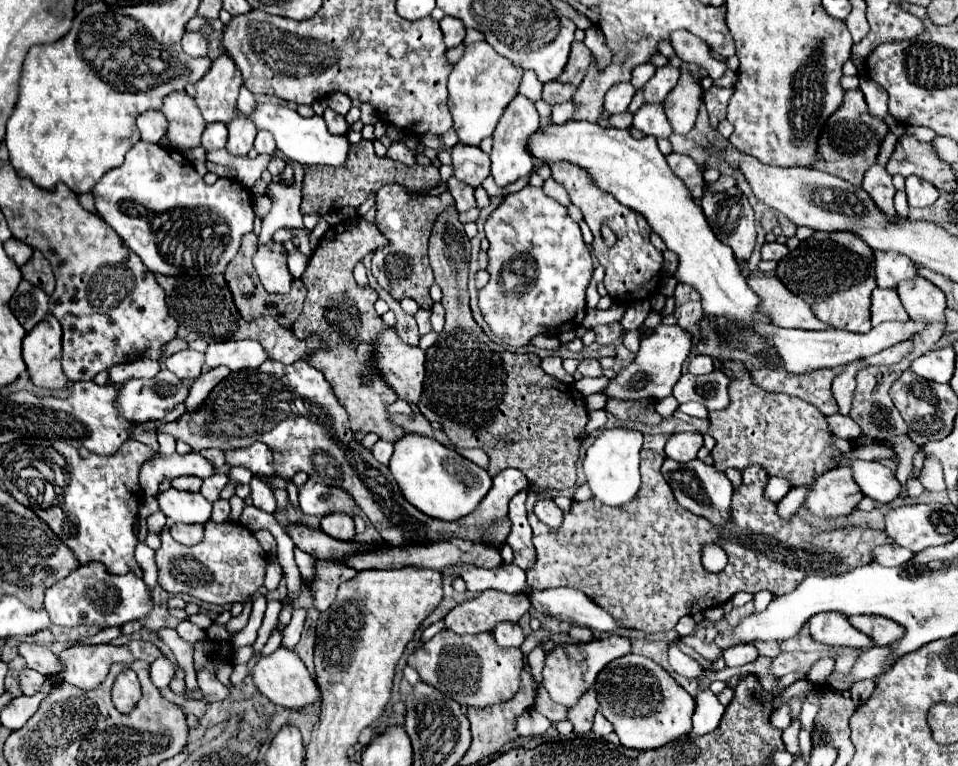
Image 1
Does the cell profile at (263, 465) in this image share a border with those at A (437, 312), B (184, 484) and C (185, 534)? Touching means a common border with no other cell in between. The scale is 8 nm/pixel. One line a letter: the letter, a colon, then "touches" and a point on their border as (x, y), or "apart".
A: apart
B: apart
C: apart

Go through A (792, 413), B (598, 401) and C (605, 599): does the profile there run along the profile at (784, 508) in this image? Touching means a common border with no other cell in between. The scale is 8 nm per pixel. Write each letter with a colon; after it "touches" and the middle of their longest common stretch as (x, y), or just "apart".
A: touches (803, 483)
B: apart
C: touches (781, 515)

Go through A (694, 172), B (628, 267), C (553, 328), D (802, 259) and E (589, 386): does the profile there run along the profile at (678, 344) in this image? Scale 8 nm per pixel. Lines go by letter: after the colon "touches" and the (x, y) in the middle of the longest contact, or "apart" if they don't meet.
A: apart
B: apart
C: apart
D: apart
E: touches (606, 386)

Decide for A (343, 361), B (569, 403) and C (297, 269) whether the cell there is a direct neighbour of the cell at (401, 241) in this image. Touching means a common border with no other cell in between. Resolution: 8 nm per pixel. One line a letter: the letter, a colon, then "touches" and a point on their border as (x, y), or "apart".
A: touches (381, 234)
B: touches (428, 243)
C: apart

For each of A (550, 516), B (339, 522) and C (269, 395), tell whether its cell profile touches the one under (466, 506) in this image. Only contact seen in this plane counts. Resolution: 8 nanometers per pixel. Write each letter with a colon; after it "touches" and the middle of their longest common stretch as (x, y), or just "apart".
A: apart
B: apart
C: touches (428, 514)

